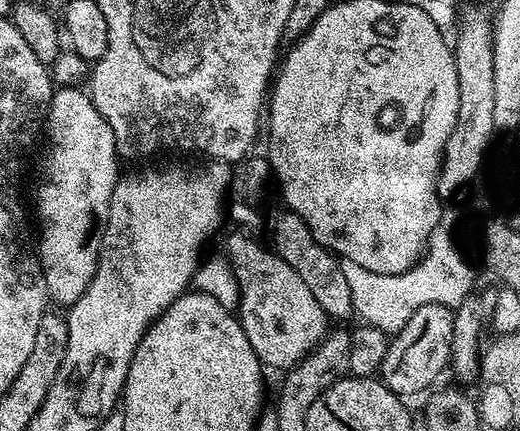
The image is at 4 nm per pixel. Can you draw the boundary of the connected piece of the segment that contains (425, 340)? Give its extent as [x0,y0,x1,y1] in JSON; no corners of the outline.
[381,303,454,397]

